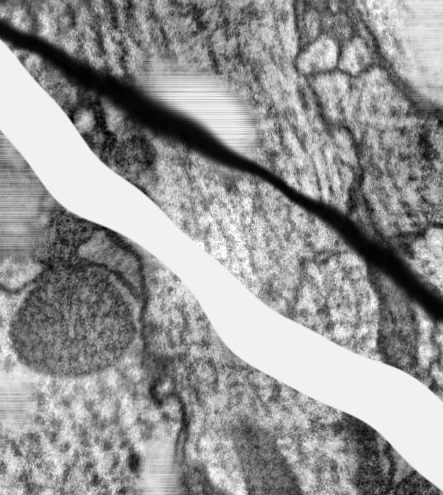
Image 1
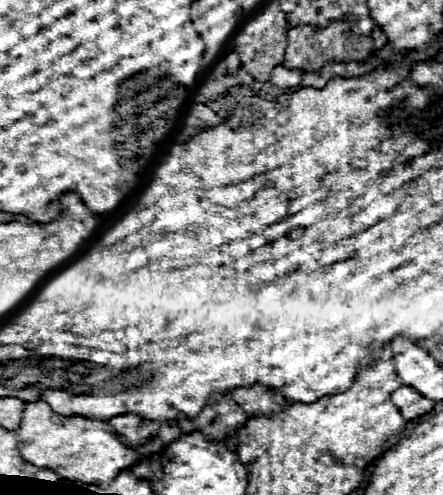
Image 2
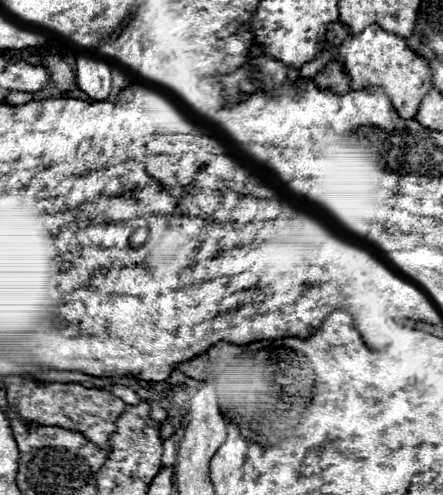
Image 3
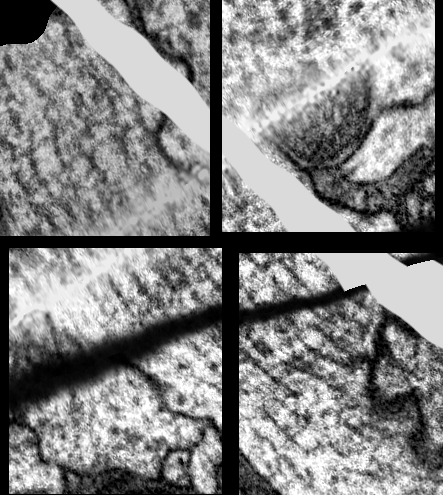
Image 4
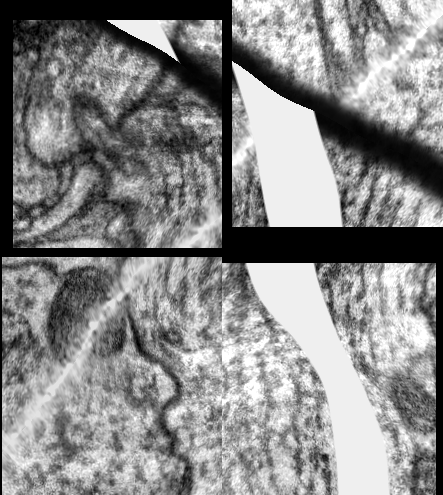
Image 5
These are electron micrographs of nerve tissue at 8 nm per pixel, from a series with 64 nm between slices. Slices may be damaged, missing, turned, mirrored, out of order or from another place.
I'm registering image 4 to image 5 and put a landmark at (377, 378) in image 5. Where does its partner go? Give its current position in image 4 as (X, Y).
(5, 210)

